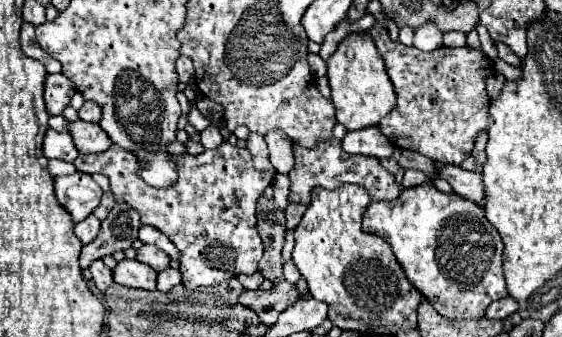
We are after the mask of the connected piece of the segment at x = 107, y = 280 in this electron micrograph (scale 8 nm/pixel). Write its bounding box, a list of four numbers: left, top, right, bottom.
[90,259,112,293]

